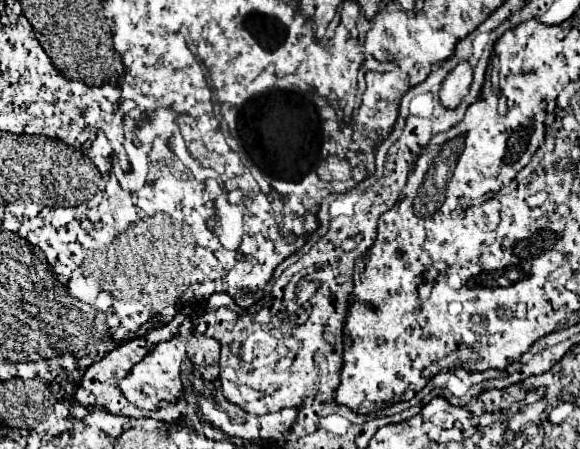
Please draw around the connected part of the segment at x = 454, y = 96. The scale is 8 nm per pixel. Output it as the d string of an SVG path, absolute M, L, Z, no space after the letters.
M460 60L444 78L438 98L446 108L454 108L468 94L472 82L472 66L468 60Z

